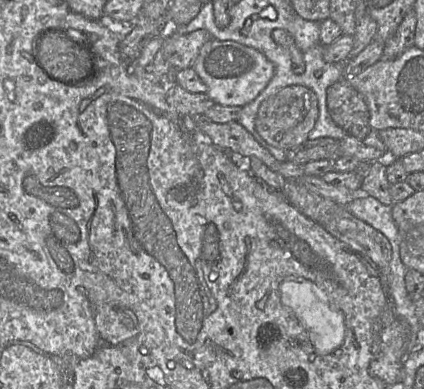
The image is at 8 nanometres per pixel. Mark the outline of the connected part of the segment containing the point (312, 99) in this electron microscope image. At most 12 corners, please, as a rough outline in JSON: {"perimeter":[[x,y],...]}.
{"perimeter":[[291,85],[262,102],[255,128],[287,151],[308,140],[313,90]]}

